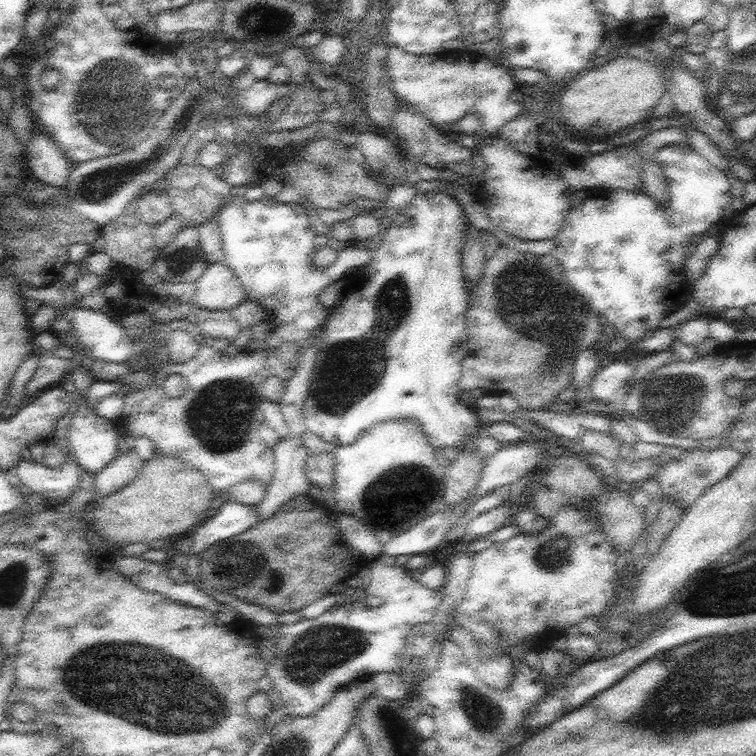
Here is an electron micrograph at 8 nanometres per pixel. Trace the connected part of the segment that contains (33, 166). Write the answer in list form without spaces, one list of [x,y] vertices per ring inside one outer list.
[[[34,130],[32,140],[28,143],[27,162],[33,176],[42,183],[59,190],[66,189],[72,164],[54,138]]]

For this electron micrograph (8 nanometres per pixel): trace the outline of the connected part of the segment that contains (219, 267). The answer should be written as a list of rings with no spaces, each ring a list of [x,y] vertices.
[[[224,261],[210,264],[196,284],[195,302],[211,311],[230,311],[247,299],[238,275]]]

